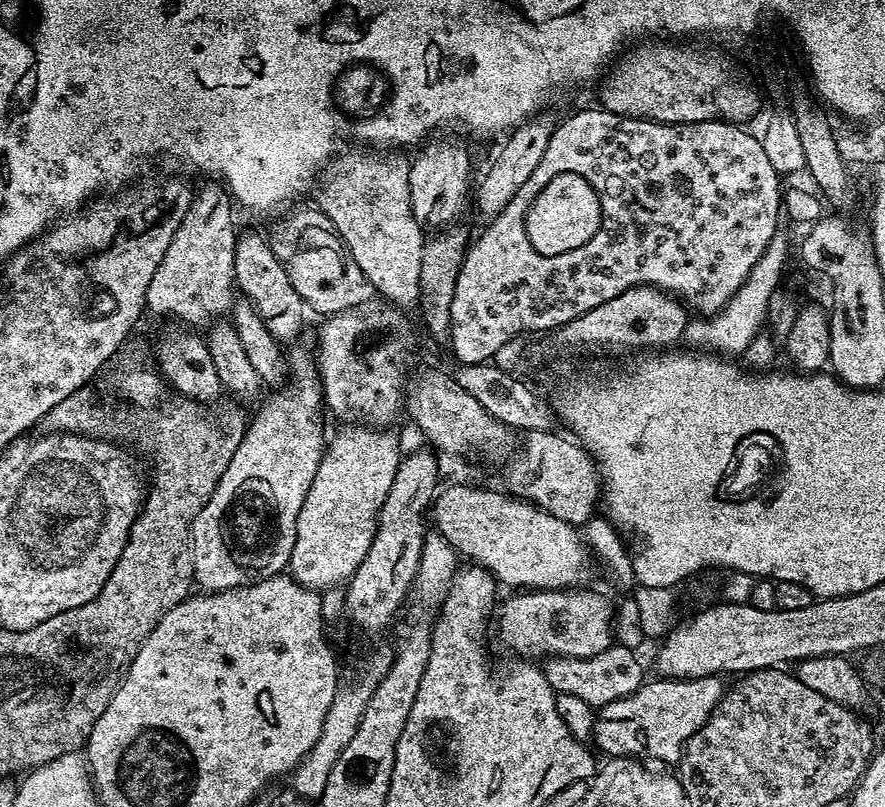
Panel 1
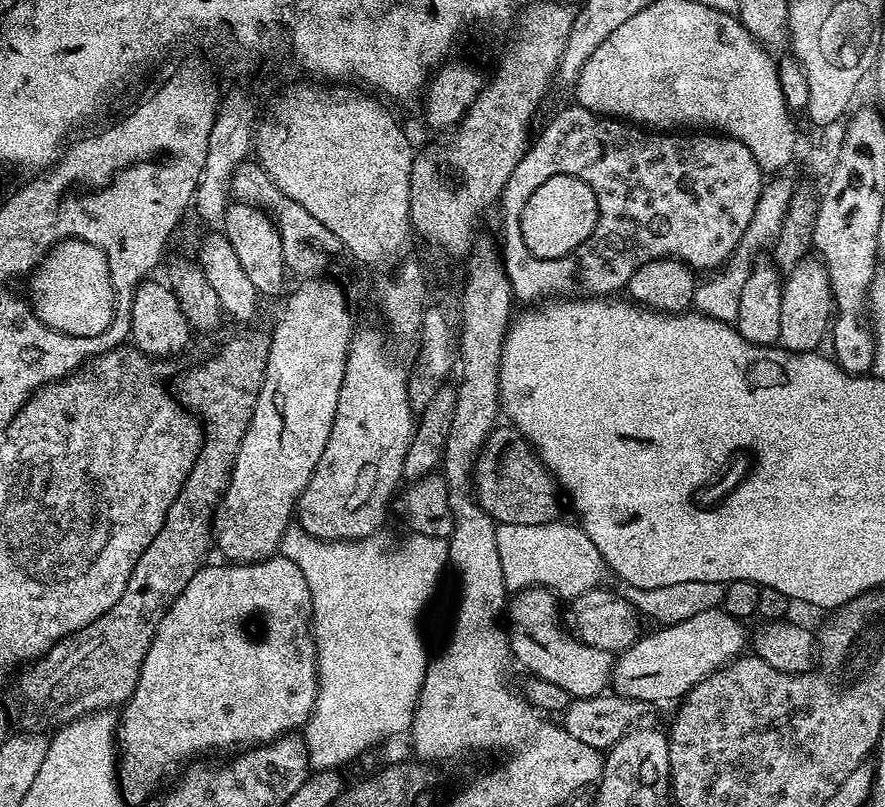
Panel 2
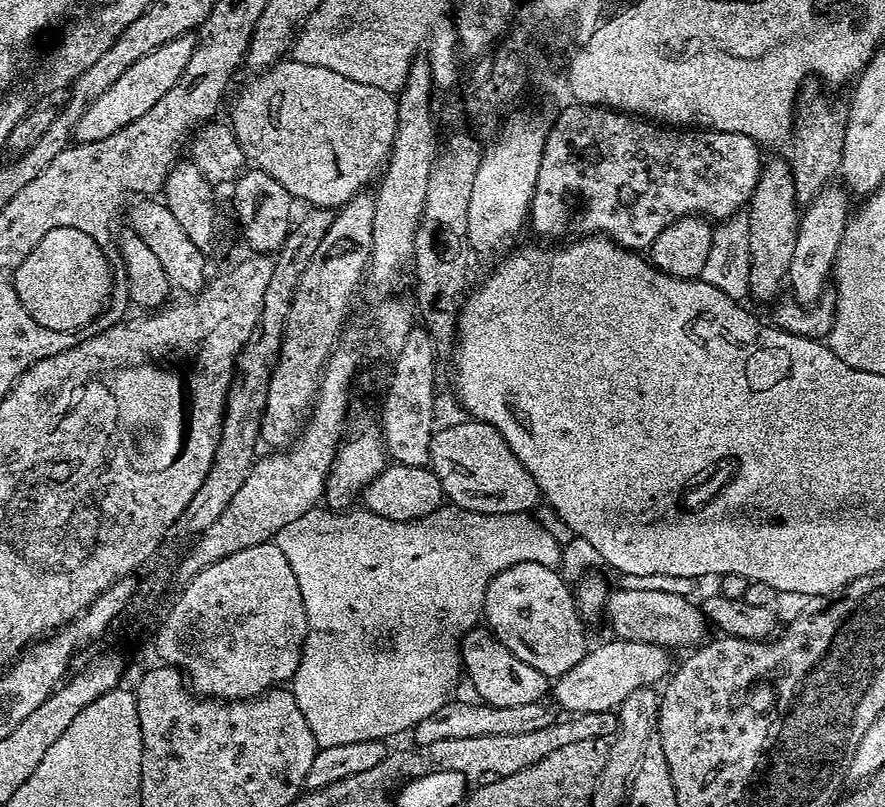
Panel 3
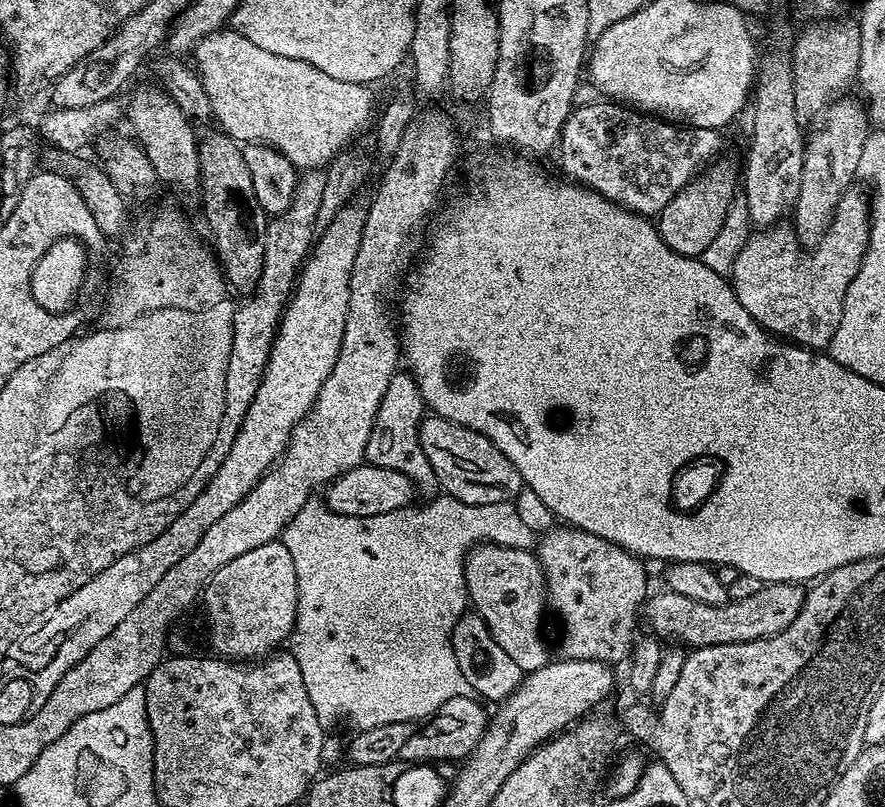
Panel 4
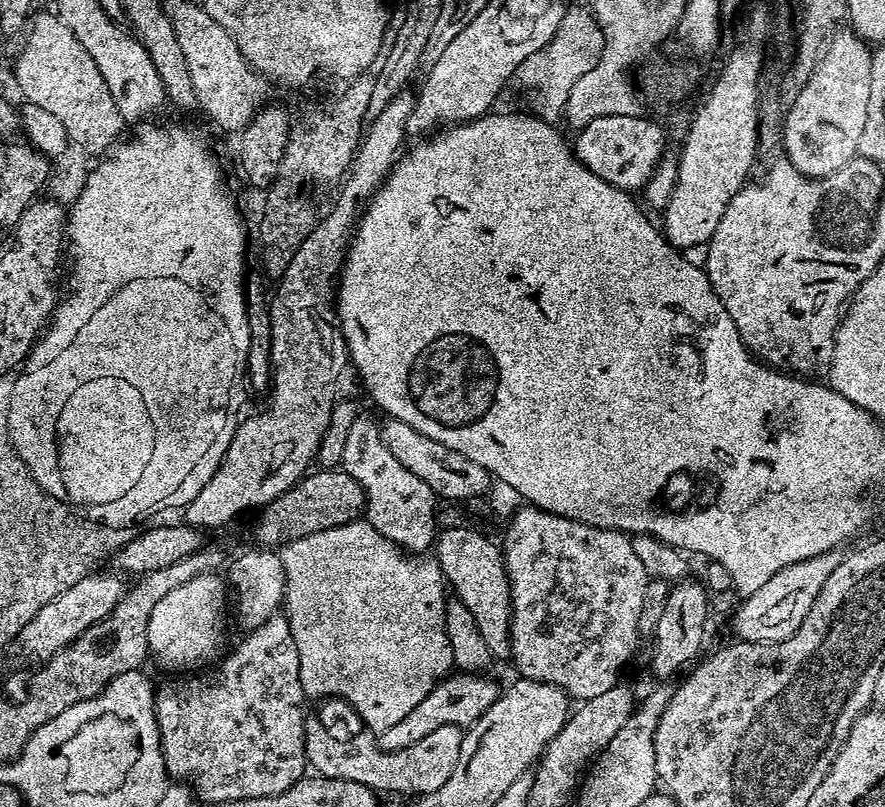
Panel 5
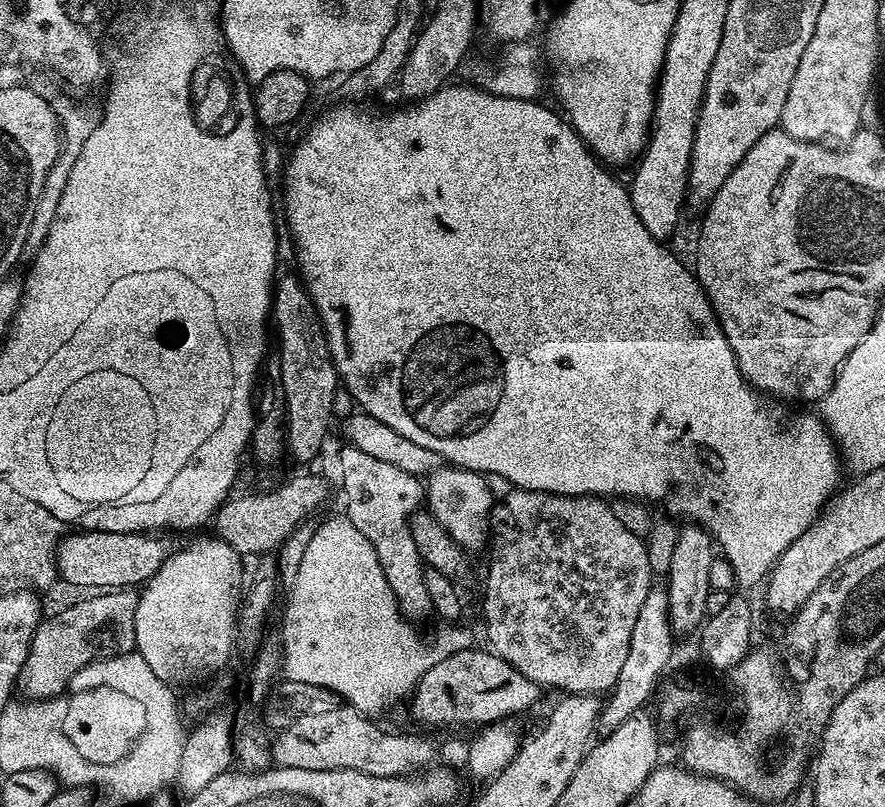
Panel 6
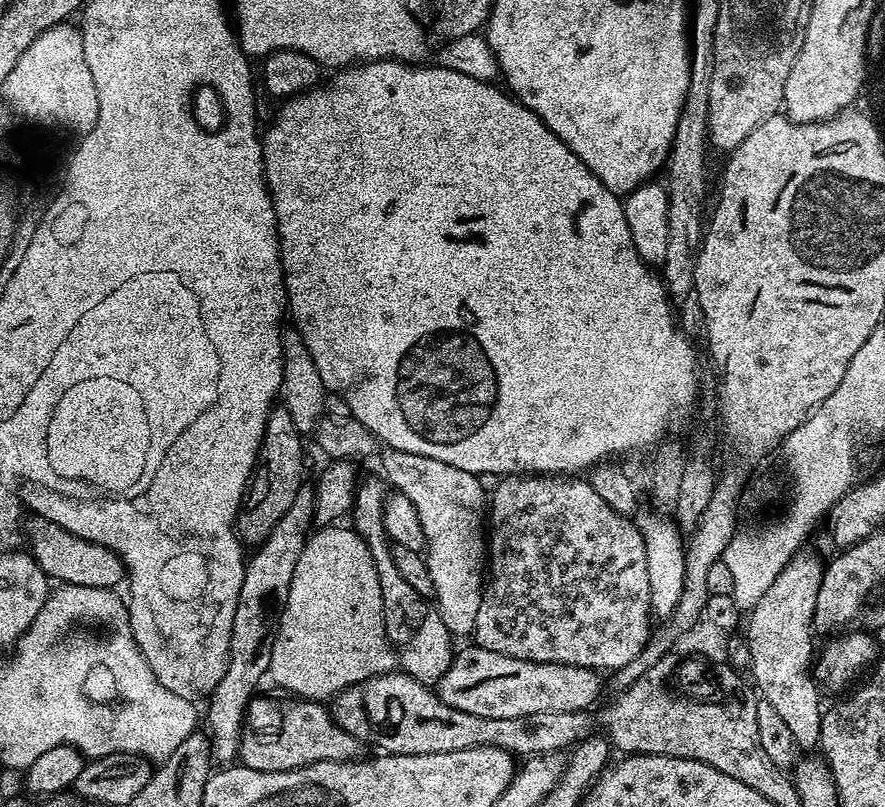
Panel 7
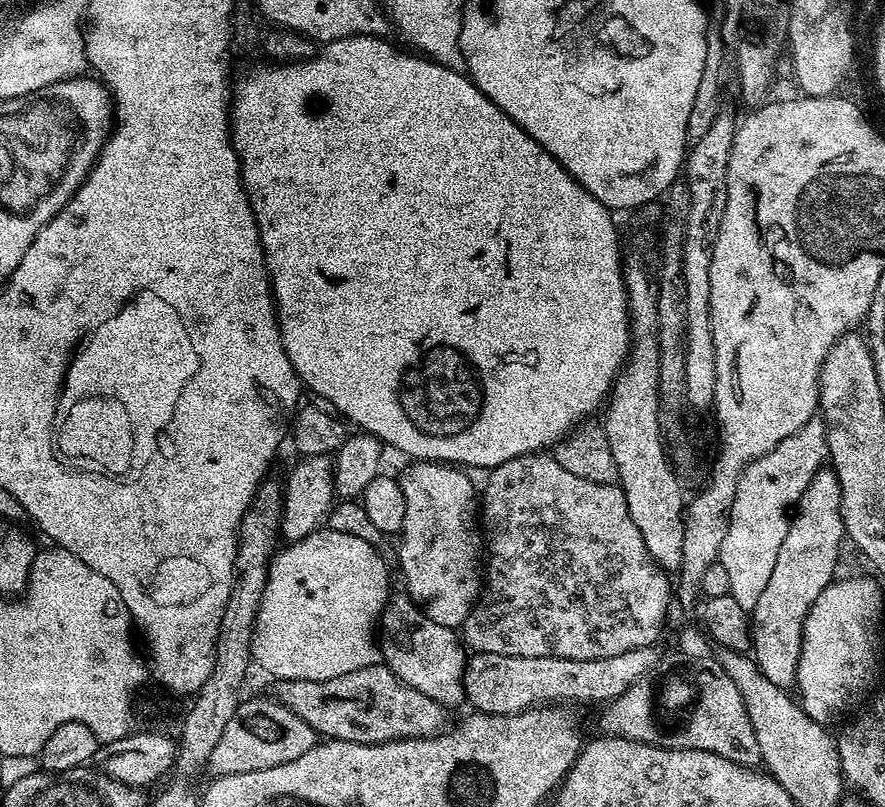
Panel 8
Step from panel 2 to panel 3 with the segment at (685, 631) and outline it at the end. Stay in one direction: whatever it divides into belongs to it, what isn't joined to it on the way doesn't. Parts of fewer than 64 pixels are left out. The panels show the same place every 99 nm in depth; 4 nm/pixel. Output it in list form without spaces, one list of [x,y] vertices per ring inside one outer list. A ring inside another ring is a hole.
[[[608,638],[605,644],[593,647],[571,670],[559,676],[554,684],[554,696],[556,692],[557,702],[568,714],[619,709],[621,702],[630,698],[634,690],[659,685],[659,680],[669,675],[668,656],[665,649],[653,644]]]

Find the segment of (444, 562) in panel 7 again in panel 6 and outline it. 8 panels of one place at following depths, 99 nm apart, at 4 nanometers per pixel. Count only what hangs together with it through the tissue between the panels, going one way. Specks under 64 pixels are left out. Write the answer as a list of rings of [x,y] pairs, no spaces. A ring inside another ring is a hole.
[[[442,466],[427,477],[425,499],[427,509],[460,548],[471,552],[487,547],[491,539],[492,509],[496,500],[485,475],[455,466]]]

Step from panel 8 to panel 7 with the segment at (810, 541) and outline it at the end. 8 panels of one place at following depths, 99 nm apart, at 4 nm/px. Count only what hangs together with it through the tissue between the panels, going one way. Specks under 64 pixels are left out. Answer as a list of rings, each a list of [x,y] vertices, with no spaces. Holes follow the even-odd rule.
[[[808,551],[796,553],[795,558],[775,578],[774,584],[749,611],[746,618],[748,628],[744,637],[751,654],[750,671],[752,670],[753,685],[757,693],[774,710],[793,740],[802,749],[808,750],[804,752],[813,751],[819,745],[824,713],[824,706],[820,704],[819,687],[812,675],[816,648],[812,642],[812,624],[824,564]]]

